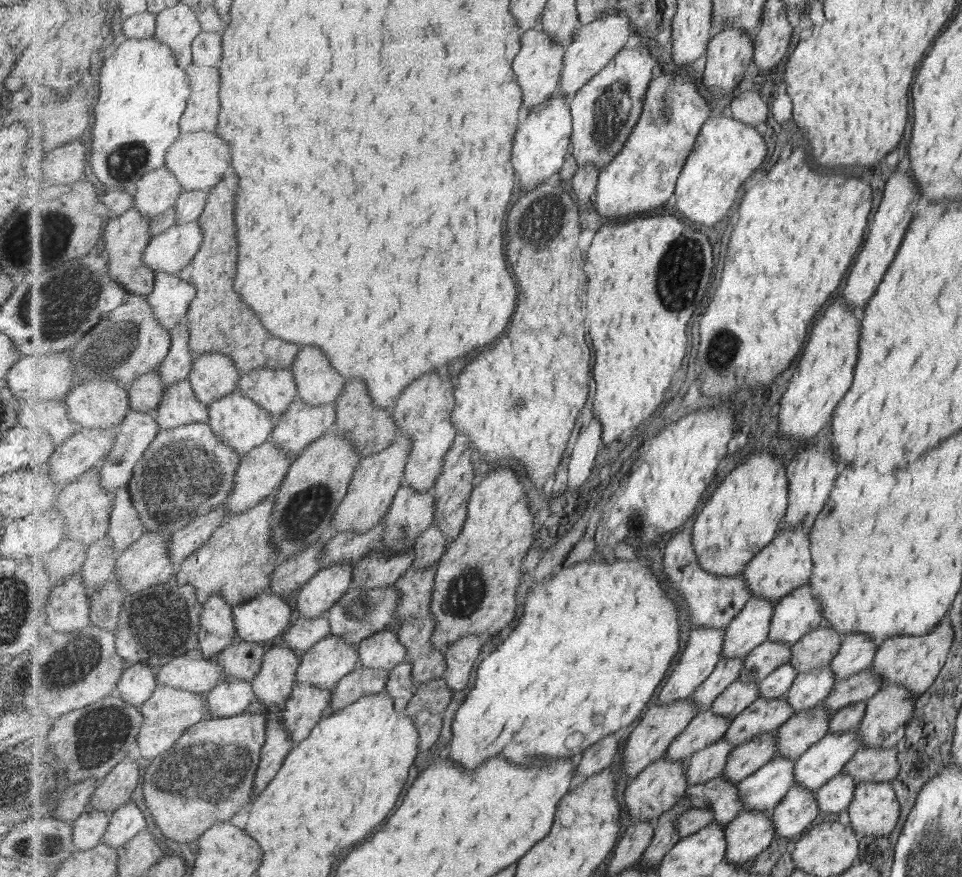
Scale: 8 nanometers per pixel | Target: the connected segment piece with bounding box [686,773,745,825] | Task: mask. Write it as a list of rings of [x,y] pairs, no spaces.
[[[724,773],[709,782],[689,785],[686,798],[692,808],[710,808],[718,824],[728,825],[745,811],[738,784],[726,780]]]

